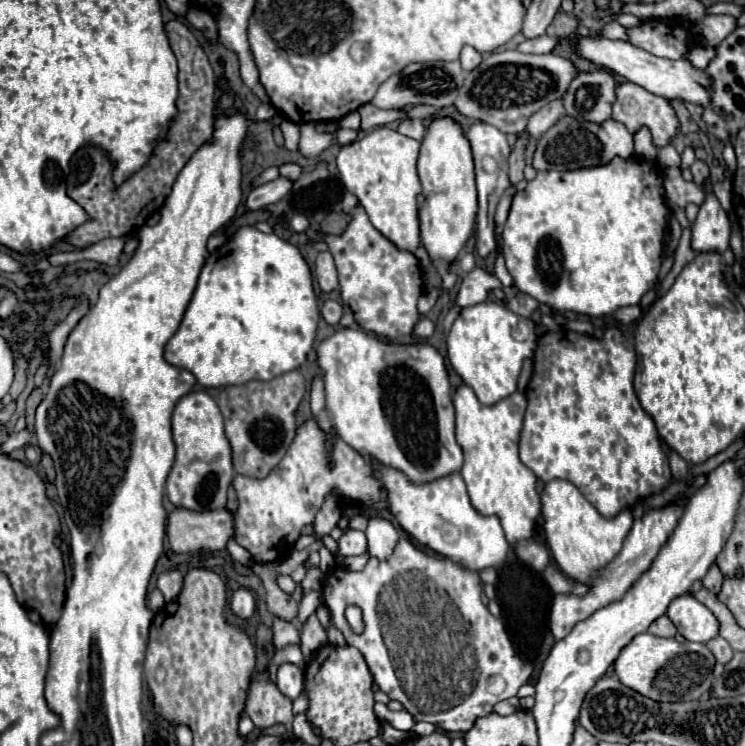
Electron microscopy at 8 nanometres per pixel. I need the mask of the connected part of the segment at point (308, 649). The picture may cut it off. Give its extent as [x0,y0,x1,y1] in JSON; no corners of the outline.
[301,617,327,661]

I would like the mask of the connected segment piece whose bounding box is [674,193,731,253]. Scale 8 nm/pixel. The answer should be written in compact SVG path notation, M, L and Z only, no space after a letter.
M707 193L703 205L699 207L699 215L695 223L689 223L684 208L674 212L682 226L693 231L691 247L695 251L719 251L723 253L729 247L729 219L723 207L719 205L719 199L715 193Z

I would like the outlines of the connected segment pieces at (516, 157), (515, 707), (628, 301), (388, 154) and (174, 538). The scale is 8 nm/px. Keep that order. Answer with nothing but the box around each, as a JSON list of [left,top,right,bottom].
[[509,133,531,185],[495,697,521,715],[503,157,671,317],[337,127,421,251],[167,509,235,553]]

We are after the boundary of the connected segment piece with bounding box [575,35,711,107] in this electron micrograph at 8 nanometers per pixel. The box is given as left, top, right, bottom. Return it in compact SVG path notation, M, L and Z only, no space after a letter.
M599 35L579 37L575 41L575 51L577 51L577 55L589 59L591 63L605 67L605 69L613 71L615 75L625 77L627 81L631 81L655 95L661 95L665 99L681 99L685 103L693 103L693 105L701 105L701 107L707 107L707 101L711 101L711 93L707 93L707 73L703 73L703 69L693 67L689 61L659 59L639 47L629 45L627 41L611 41L611 39L599 37Z

